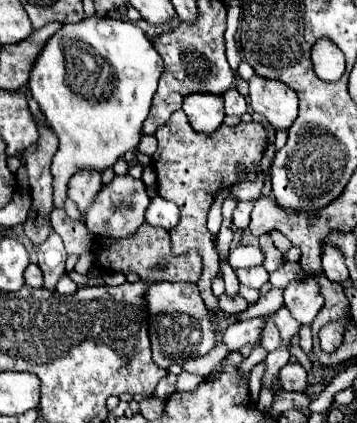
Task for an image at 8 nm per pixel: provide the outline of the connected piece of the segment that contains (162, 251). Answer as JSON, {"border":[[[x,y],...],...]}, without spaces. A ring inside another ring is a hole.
{"border":[[[147,222],[127,238],[101,238],[99,250],[95,254],[95,262],[101,268],[109,268],[113,272],[135,272],[145,282],[197,282],[202,272],[202,258],[197,250],[186,252],[180,256],[171,254],[171,240],[165,228],[149,226]]]}

